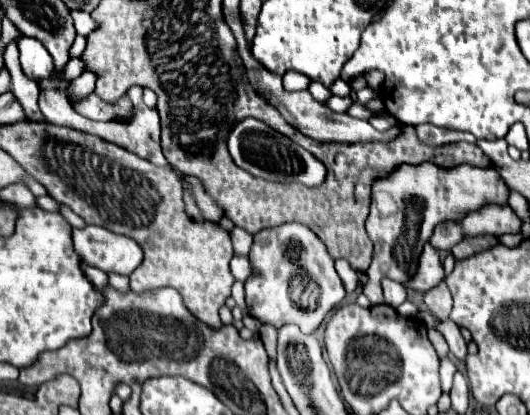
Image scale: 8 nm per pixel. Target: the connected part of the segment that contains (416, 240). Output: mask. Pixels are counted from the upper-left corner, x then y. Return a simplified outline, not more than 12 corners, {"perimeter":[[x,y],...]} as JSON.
{"perimeter":[[401,165],[372,185],[363,293],[407,285],[431,231],[507,203],[495,169]]}

